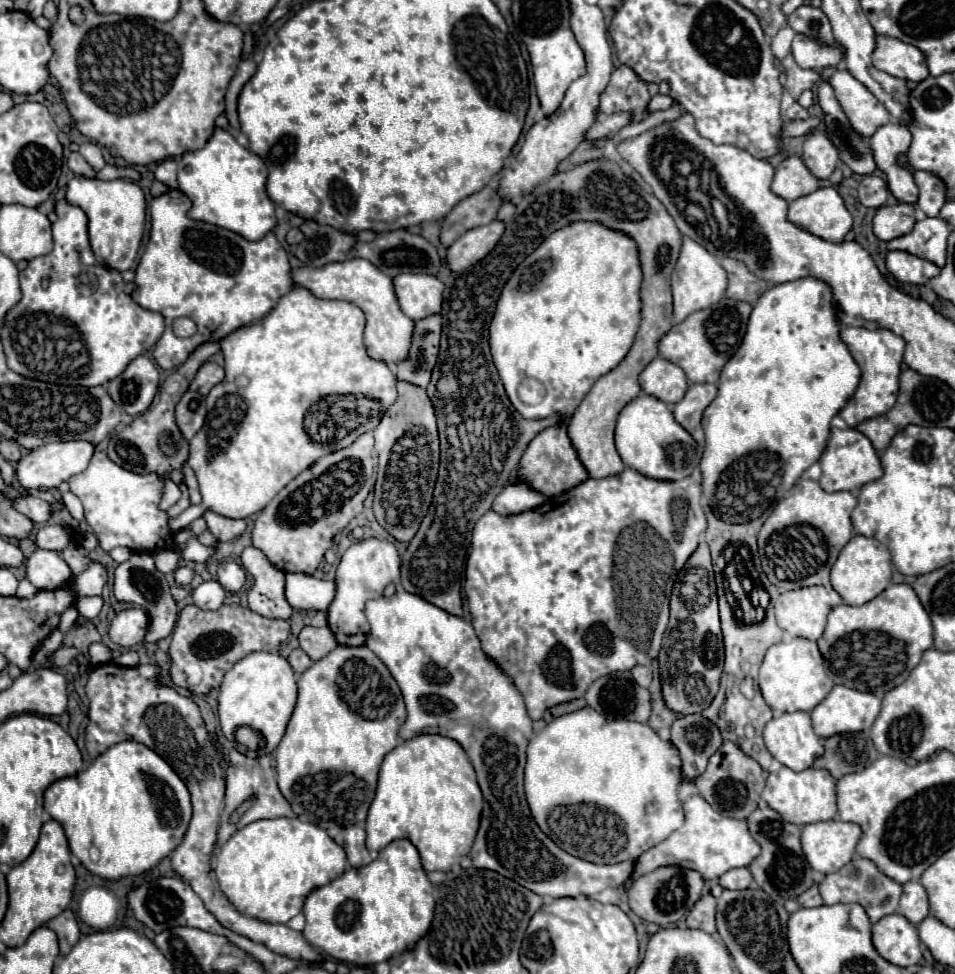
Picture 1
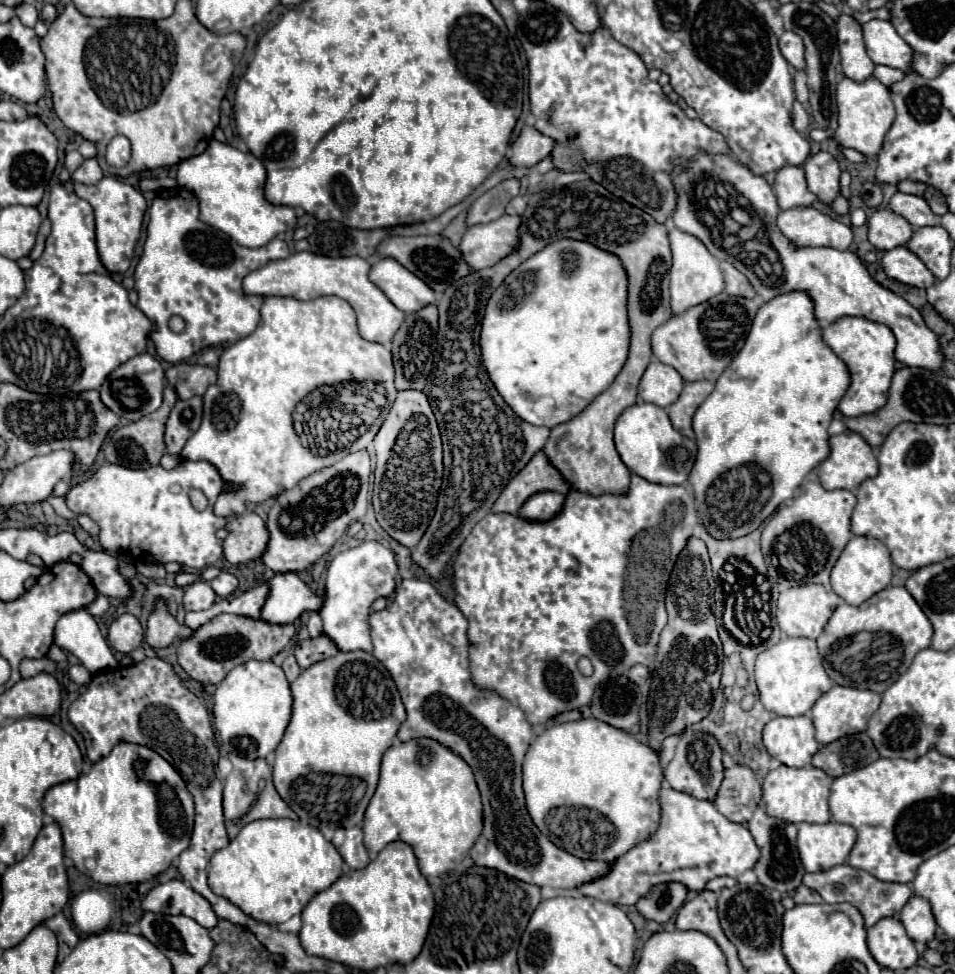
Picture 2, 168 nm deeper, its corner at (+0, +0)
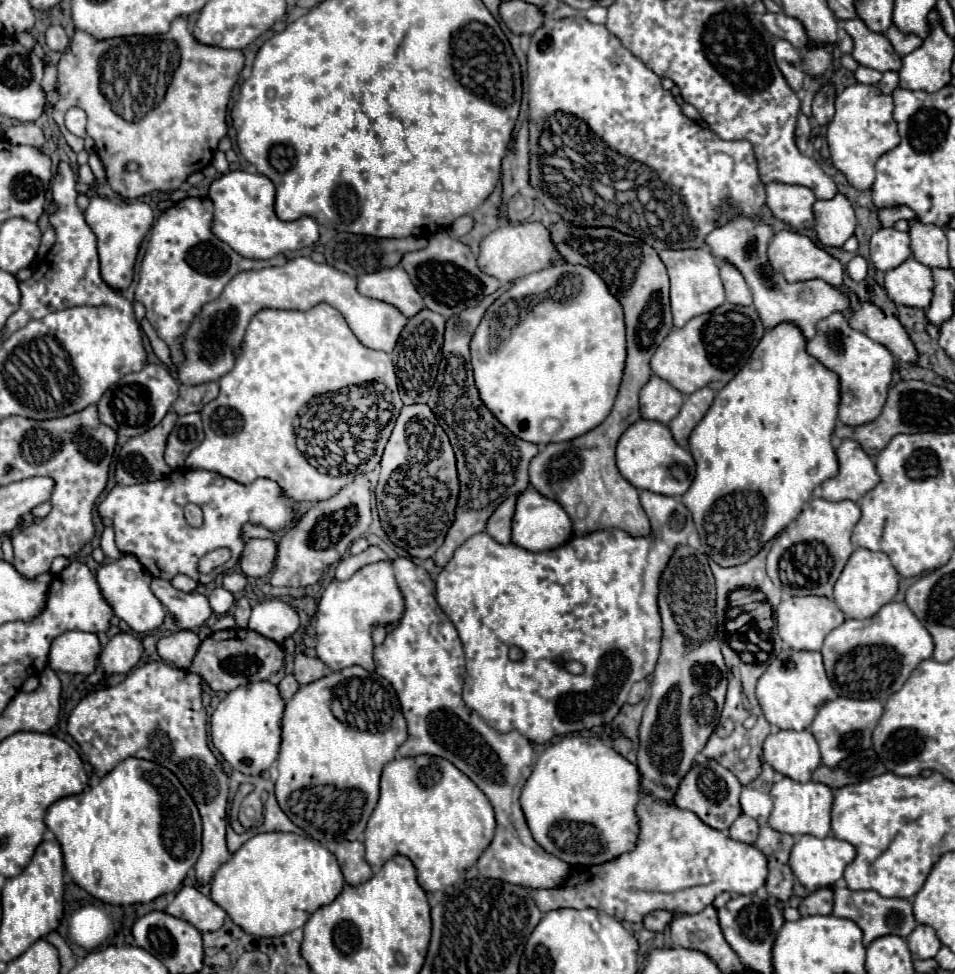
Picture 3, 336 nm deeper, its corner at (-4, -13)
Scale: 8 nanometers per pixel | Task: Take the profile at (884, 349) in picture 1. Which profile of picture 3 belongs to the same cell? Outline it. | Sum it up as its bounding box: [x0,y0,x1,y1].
[807,314,895,426]

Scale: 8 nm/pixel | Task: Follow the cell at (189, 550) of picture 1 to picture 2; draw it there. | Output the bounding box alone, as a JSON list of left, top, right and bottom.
[67,461,241,569]

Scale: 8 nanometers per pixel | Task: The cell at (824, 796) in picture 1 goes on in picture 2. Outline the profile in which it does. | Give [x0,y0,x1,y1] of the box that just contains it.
[763,765,833,823]

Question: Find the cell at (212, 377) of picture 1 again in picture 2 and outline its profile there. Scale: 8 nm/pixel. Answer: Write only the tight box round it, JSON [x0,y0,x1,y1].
[165,363,217,401]

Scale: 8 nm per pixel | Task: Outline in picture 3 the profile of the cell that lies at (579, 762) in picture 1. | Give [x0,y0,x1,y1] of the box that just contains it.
[521,736,641,866]

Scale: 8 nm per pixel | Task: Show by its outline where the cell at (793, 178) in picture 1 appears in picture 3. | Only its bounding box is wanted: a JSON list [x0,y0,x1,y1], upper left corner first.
[765,182,815,230]

